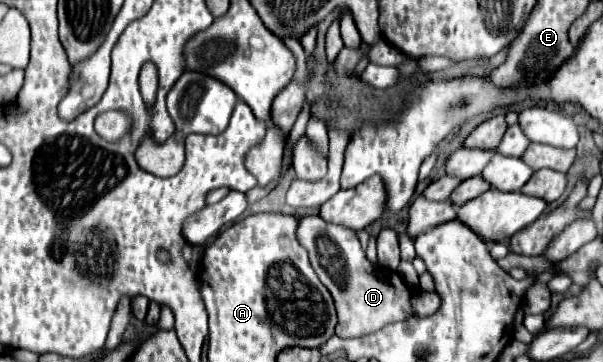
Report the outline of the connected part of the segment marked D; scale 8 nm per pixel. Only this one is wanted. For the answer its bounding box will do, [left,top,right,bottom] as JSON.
[297,216,417,338]

